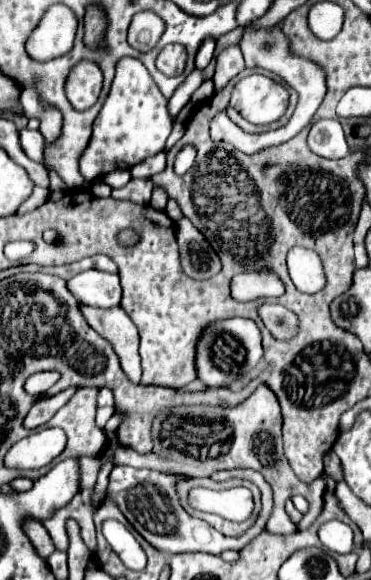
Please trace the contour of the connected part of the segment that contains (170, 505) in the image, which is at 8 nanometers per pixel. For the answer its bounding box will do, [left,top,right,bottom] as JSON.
[105,466,273,554]

